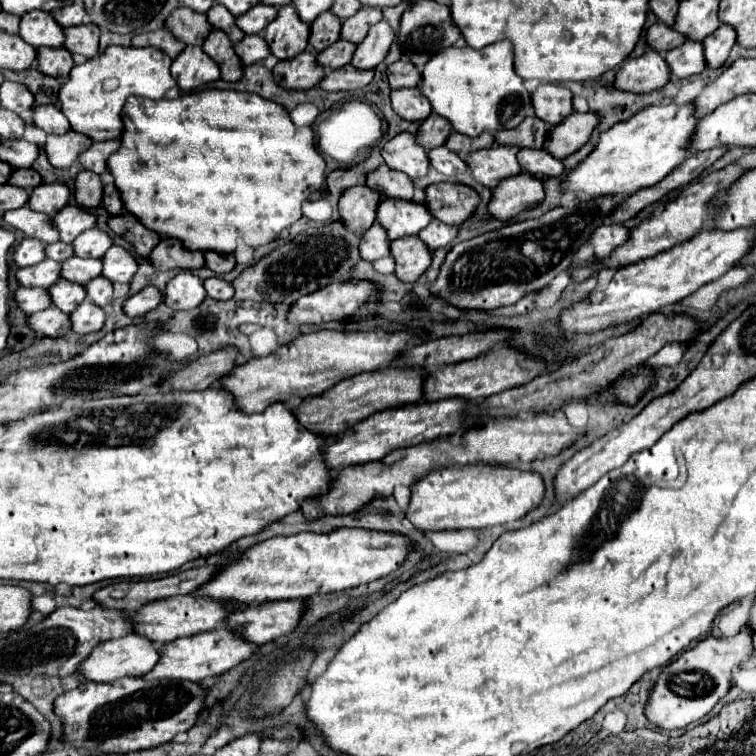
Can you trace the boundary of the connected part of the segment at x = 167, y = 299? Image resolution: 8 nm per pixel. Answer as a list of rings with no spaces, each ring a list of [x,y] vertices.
[[[192,272],[176,274],[164,288],[164,304],[172,310],[192,310],[206,298],[202,280]]]

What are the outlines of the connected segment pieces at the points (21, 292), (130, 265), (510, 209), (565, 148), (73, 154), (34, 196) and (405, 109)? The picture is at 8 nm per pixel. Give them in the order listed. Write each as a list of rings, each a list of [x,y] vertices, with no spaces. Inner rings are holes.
[[[18,288],[14,292],[14,300],[24,314],[34,314],[52,306],[50,296],[44,288]]]
[[[112,246],[102,258],[102,276],[110,282],[126,284],[136,274],[136,258],[122,246]]]
[[[520,172],[508,180],[502,180],[488,202],[488,212],[492,218],[510,222],[528,208],[534,208],[544,200],[542,182],[528,172]]]
[[[572,112],[572,116],[568,116],[562,124],[558,124],[550,130],[542,148],[546,152],[550,152],[552,156],[556,156],[558,160],[562,160],[562,158],[574,154],[576,150],[580,150],[588,142],[596,124],[598,124],[596,114]]]
[[[70,130],[64,136],[50,134],[46,138],[44,152],[46,152],[46,156],[54,168],[68,168],[78,158],[78,154],[82,150],[86,150],[90,144],[92,144],[92,140],[88,136]]]
[[[52,182],[52,184],[40,184],[30,192],[30,200],[28,206],[36,212],[44,212],[48,216],[56,216],[56,212],[60,212],[66,202],[68,202],[68,188],[60,182]]]
[[[400,88],[400,90],[392,90],[390,94],[392,100],[392,110],[408,122],[422,122],[430,112],[430,104],[428,100],[422,96],[420,88]]]

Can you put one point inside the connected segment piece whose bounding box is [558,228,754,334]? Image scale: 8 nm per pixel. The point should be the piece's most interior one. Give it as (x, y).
(639, 289)

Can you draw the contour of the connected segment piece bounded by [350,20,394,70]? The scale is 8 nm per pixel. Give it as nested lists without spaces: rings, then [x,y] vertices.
[[[380,20],[368,30],[366,38],[356,46],[350,64],[360,70],[374,70],[386,58],[392,40],[394,40],[392,28],[388,26],[386,20]]]

